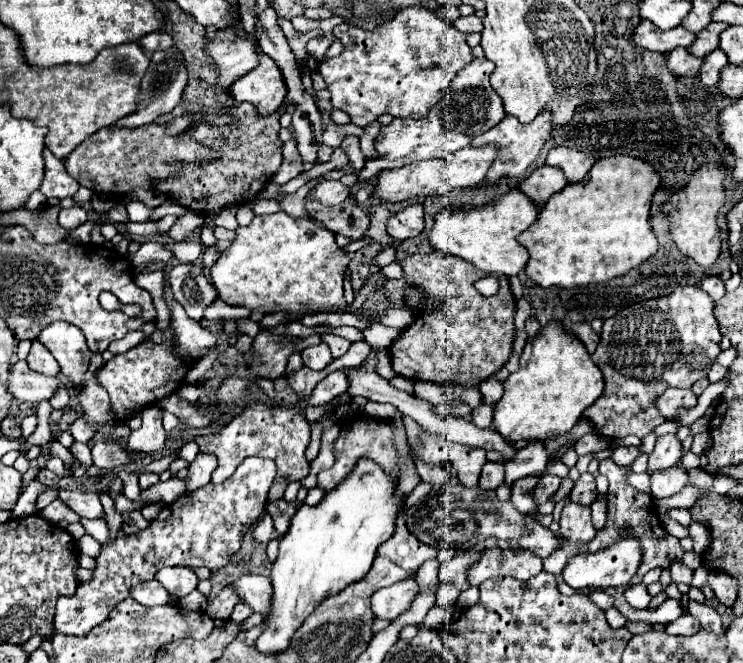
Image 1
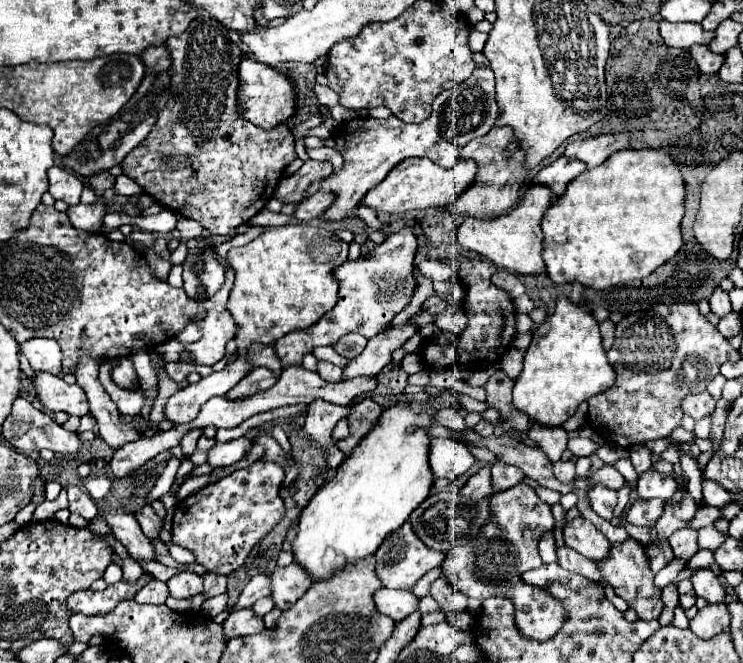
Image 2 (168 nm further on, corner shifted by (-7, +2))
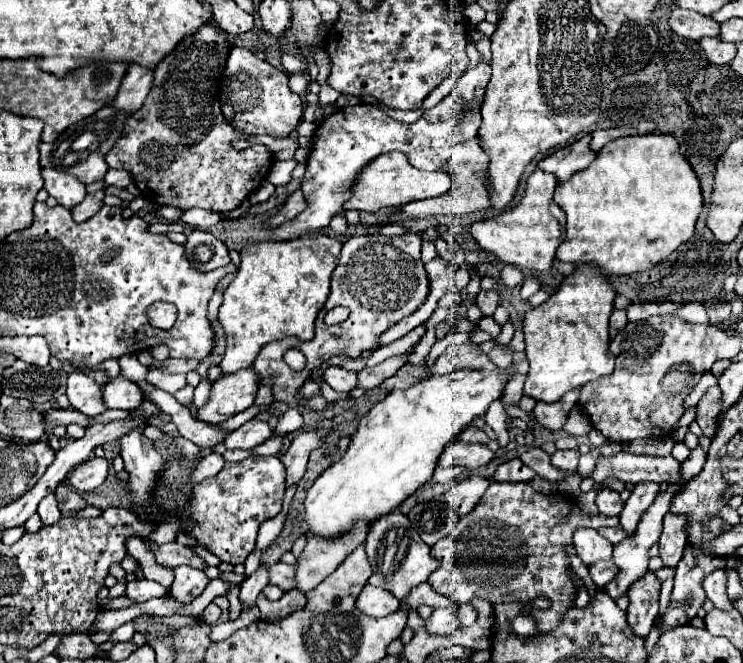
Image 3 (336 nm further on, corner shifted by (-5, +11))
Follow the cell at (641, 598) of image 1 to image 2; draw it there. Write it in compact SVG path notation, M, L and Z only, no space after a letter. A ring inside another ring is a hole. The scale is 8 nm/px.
M673 558L659 574L655 574L655 586L659 586L659 588L665 588L667 584L671 584L671 582L675 582L677 580L677 576L679 576L679 572L683 570L687 566L687 560L681 560L681 558Z

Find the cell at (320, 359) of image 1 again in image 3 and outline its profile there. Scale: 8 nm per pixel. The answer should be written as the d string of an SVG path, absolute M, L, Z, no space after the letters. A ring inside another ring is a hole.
M329 365L323 373L323 379L339 393L349 393L357 385L357 375L339 365Z

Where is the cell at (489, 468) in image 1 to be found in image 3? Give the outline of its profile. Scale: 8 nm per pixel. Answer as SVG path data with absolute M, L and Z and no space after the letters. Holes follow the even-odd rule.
M509 459L509 461L501 463L497 467L497 471L493 473L493 481L517 481L517 483L523 481L523 483L527 483L533 477L535 477L533 469L525 467L519 459Z

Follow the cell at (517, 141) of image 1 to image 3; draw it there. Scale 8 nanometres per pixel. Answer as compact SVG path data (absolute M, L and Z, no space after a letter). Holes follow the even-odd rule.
M477 137L455 145L453 155L449 157L449 161L445 163L443 169L453 179L451 191L447 191L445 195L439 195L435 199L423 199L423 201L403 205L399 209L401 211L399 219L407 219L407 215L415 217L415 219L425 219L425 217L433 217L433 215L463 215L463 213L493 209L493 205L489 201L489 179L487 179L489 155L485 153L485 149L481 149L481 141L477 141Z

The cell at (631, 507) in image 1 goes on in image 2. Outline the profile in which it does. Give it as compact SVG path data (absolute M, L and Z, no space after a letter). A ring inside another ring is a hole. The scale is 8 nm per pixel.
M627 540L623 542L623 546L611 546L611 558L607 558L607 562L597 562L599 572L603 574L603 580L607 584L611 584L615 588L615 592L629 604L629 608L633 608L639 616L639 620L657 620L661 610L663 610L663 602L661 602L661 590L655 588L653 584L653 572L649 568L649 560L647 554L643 550L641 544L637 544L635 540Z

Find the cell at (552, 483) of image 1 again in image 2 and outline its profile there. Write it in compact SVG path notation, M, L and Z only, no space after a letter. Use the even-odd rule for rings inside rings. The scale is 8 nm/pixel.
M555 462L553 464L553 474L555 478L559 478L561 482L571 482L571 478L575 478L575 462Z

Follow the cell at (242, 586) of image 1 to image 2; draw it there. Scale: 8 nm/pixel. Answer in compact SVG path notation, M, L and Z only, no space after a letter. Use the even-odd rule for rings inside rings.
M293 562L287 568L277 568L271 574L271 584L273 584L273 602L277 608L281 610L289 610L299 598L303 598L303 594L311 588L311 576L307 574L307 570L299 564Z

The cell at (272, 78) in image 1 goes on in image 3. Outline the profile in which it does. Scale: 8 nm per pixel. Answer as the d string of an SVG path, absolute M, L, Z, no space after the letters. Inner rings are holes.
M233 47L221 81L221 107L225 119L253 135L289 135L301 121L303 101L289 89L289 75L245 47Z

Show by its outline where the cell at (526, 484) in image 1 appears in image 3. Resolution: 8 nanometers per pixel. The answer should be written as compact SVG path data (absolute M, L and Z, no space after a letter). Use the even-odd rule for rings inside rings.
M491 483L489 489L485 491L485 495L481 497L481 501L477 503L477 507L473 509L473 513L467 513L455 527L453 533L449 533L445 539L441 539L437 545L431 547L431 555L441 563L437 571L433 571L433 575L427 579L427 583L431 587L435 587L435 591L439 591L441 595L449 597L455 603L467 603L473 597L483 597L491 603L521 603L521 615L527 615L535 621L535 629L537 633L549 633L553 629L557 629L557 625L561 623L561 617L565 617L565 613L569 609L575 607L575 599L577 599L577 589L573 589L573 581L567 575L567 565L569 565L569 557L563 553L563 547L567 543L571 543L573 539L573 531L577 527L617 527L619 525L619 517L605 517L605 515L585 515L579 511L577 503L562 494L544 495L537 493L529 483L517 483L517 485L509 485L509 483ZM537 597L547 597L551 601L551 605L547 609L533 609L531 603Z

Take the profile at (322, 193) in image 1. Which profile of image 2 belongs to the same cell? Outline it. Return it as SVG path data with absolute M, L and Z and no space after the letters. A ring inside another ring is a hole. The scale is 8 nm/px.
M315 192L313 196L309 196L307 200L303 200L303 202L295 208L293 216L295 216L295 220L299 220L299 222L309 222L309 220L317 218L331 202L333 202L333 194L329 194L329 192Z

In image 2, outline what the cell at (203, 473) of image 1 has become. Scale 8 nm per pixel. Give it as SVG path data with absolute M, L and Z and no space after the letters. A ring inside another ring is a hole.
M245 436L235 438L235 440L229 440L225 444L215 444L209 450L209 464L215 466L215 468L231 466L237 460L241 460L247 454L249 448L251 448L251 440L245 438Z

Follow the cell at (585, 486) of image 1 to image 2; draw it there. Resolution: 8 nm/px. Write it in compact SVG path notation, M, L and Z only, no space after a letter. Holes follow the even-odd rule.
M595 486L595 490L591 490L589 498L591 498L591 508L595 510L595 514L599 514L605 520L613 518L617 494L611 494L611 490L603 490L603 486Z

